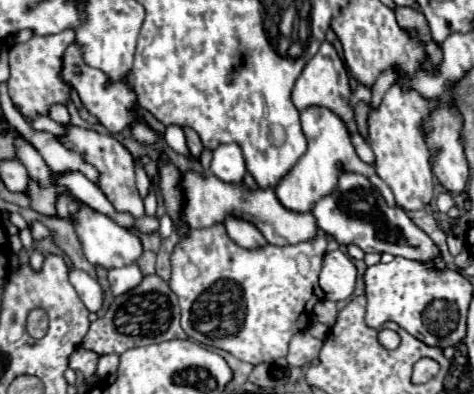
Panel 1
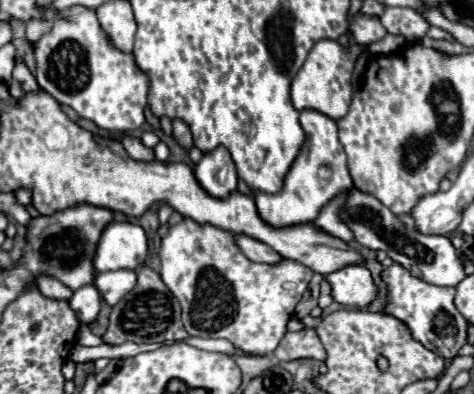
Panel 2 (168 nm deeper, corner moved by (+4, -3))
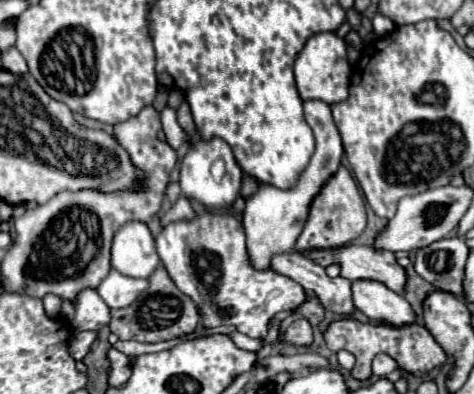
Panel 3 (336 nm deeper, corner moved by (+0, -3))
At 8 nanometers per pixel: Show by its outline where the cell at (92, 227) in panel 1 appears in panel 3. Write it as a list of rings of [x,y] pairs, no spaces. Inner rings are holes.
[[[128,222],[116,232],[112,244],[112,268],[126,276],[150,278],[158,264],[156,244],[144,222]]]

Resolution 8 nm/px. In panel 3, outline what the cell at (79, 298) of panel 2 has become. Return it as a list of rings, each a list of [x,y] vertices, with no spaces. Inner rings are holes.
[[[82,290],[76,300],[76,316],[70,322],[72,332],[100,330],[110,322],[110,308],[96,290]]]

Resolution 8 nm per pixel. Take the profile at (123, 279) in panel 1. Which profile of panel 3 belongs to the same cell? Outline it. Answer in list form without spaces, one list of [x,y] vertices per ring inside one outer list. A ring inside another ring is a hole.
[[[114,268],[110,270],[110,274],[102,280],[102,284],[98,286],[98,294],[102,296],[102,300],[110,306],[110,308],[126,308],[130,306],[144,290],[148,288],[148,280],[140,280],[140,278],[130,278],[124,276],[120,272],[116,272]]]

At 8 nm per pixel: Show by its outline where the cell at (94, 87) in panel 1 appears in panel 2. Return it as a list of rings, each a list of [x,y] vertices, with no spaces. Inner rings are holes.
[[[72,6],[56,14],[56,22],[50,34],[42,36],[34,44],[36,58],[36,80],[42,90],[46,90],[60,104],[66,104],[78,112],[78,116],[92,120],[96,126],[110,132],[130,132],[144,124],[144,108],[148,96],[148,78],[136,68],[134,56],[116,50],[100,28],[94,10],[84,6]]]

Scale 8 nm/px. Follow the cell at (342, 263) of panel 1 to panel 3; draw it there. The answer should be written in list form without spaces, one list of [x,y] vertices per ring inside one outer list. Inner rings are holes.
[[[356,280],[352,282],[352,292],[356,308],[374,322],[382,322],[392,328],[416,322],[416,314],[408,300],[390,288],[384,288],[380,282]]]

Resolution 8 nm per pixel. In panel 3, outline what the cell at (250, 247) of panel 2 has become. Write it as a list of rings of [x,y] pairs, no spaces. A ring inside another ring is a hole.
[[[296,252],[274,256],[272,270],[296,280],[306,290],[314,290],[326,310],[340,316],[352,316],[356,312],[352,302],[352,282],[342,276],[330,278],[324,268],[308,256],[296,256]]]

